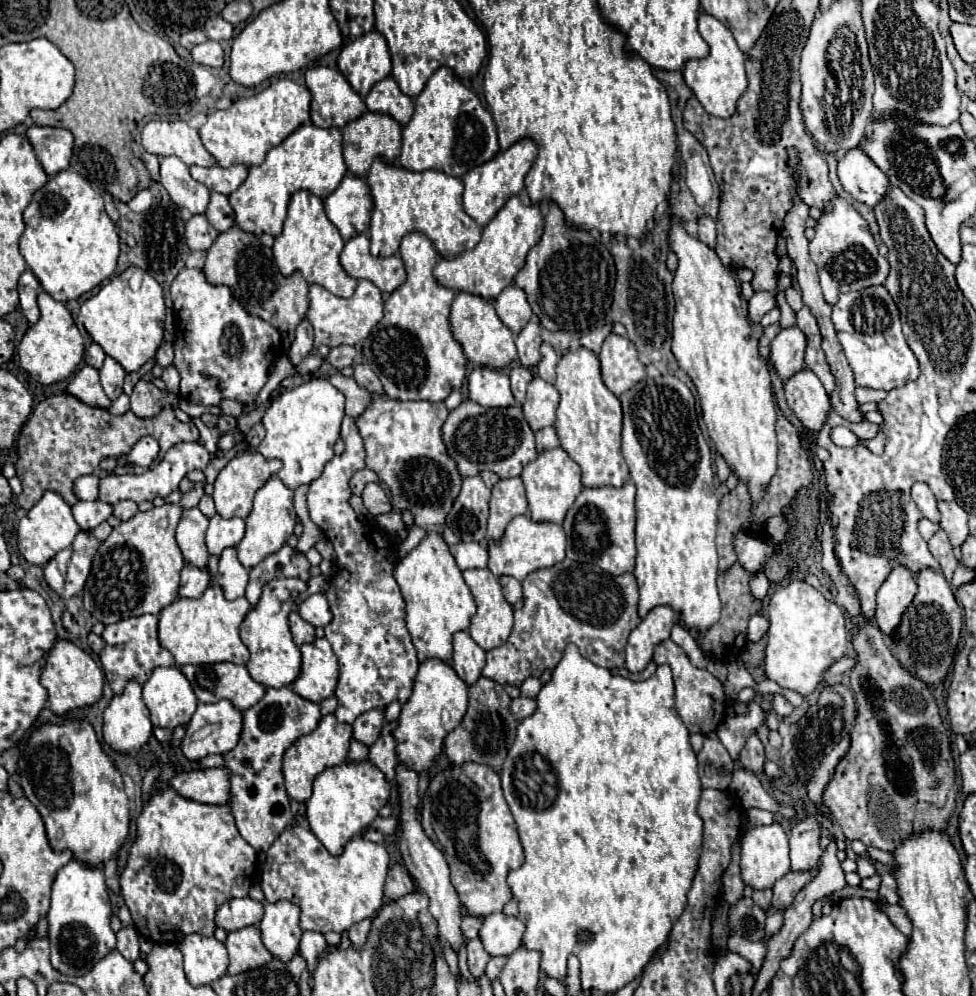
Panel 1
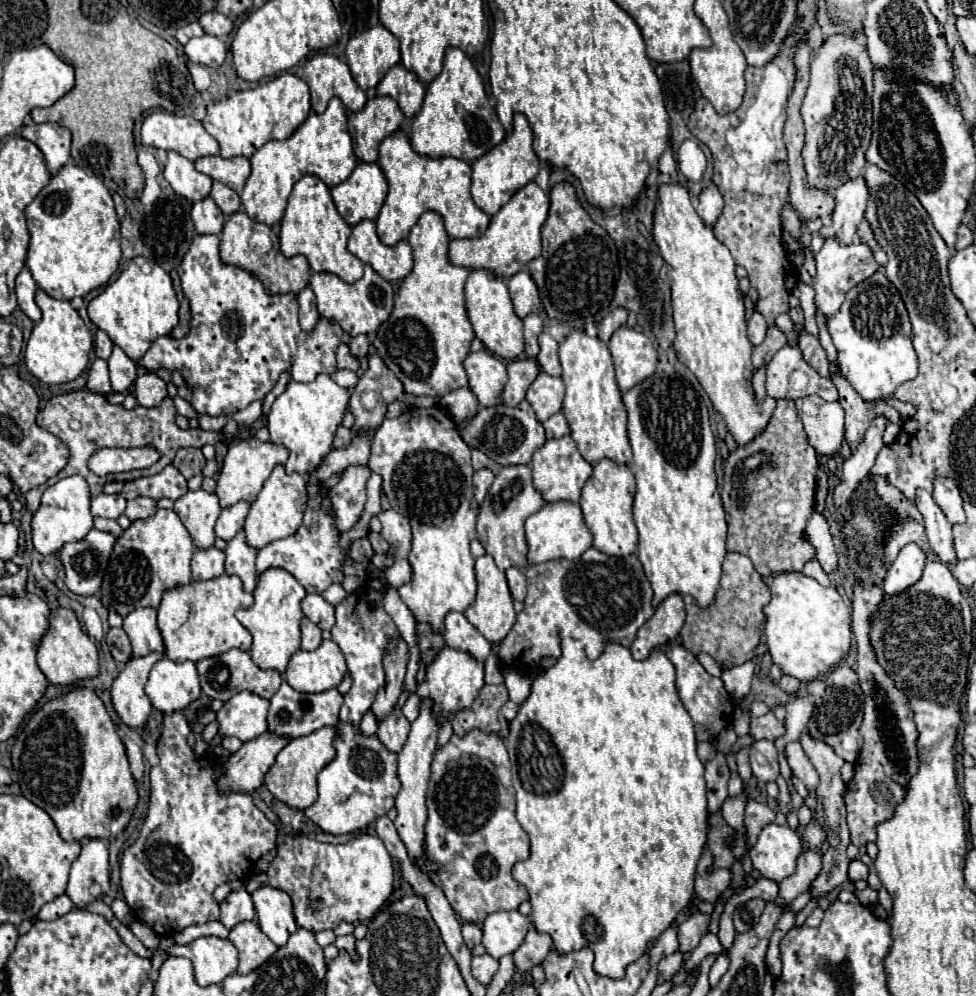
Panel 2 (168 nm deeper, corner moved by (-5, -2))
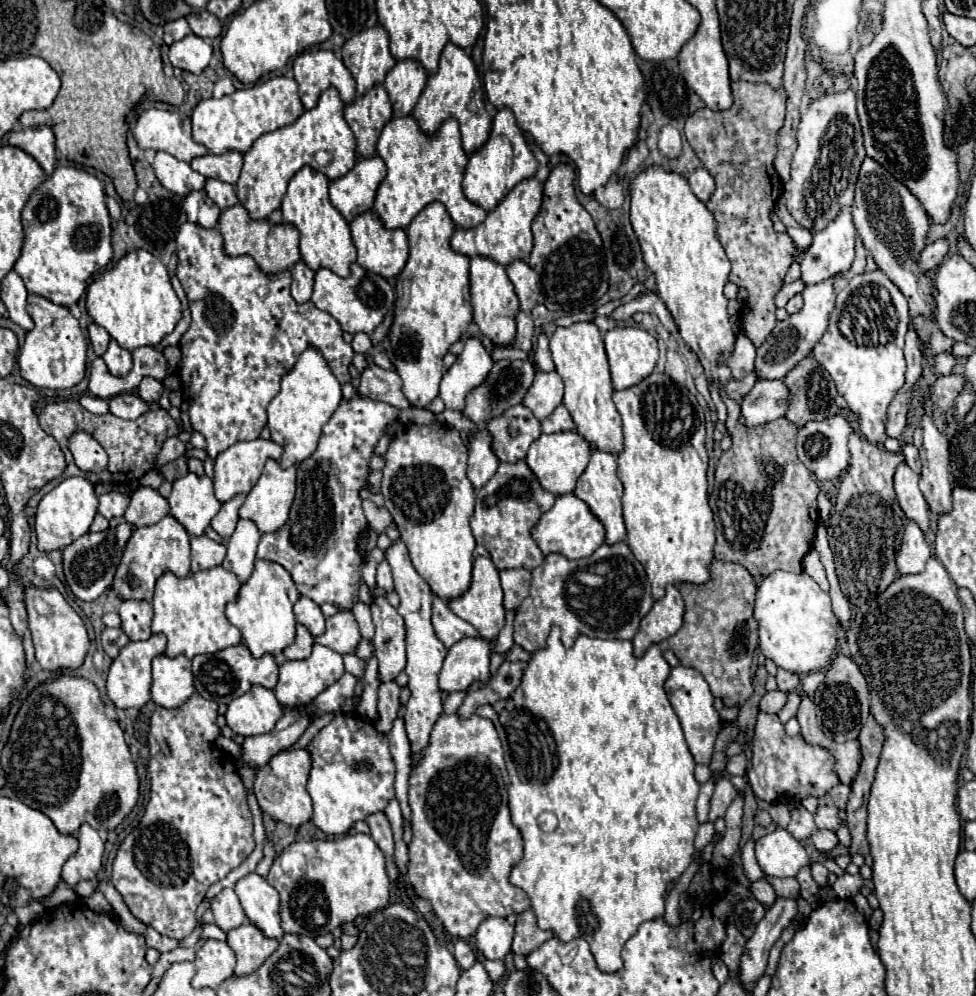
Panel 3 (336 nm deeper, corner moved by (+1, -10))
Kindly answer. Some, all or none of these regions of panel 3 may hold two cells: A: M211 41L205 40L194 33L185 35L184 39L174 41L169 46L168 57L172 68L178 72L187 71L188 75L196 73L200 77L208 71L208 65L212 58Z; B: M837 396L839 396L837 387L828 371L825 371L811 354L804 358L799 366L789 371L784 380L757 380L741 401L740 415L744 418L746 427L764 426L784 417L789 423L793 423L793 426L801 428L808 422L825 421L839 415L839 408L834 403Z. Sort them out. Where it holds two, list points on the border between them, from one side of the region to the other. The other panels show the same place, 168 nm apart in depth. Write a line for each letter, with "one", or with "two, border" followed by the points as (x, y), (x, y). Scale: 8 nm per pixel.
A: one
B: two, border (783, 380), (783, 385), (787, 389), (788, 402), (784, 416)

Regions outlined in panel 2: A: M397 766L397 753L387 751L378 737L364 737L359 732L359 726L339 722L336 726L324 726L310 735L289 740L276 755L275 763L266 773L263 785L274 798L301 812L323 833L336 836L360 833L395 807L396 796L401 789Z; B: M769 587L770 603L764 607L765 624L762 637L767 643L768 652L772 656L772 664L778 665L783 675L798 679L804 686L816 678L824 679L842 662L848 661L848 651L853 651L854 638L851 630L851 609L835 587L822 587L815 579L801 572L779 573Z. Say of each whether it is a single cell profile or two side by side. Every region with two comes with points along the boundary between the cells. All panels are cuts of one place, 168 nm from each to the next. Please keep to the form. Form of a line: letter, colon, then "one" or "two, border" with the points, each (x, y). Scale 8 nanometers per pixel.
A: two, border (336, 726), (337, 734), (333, 740), (335, 754), (317, 774), (315, 800), (301, 812)
B: one

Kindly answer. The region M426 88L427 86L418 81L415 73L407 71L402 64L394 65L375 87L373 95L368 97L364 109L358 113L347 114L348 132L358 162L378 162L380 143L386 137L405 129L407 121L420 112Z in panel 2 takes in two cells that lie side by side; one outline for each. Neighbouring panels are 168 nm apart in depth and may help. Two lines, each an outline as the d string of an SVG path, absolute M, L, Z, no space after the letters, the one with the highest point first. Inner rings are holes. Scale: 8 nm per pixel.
M402 64L394 65L375 87L373 95L390 97L398 102L406 121L415 117L422 109L427 86L418 81L415 73L407 71Z
M368 97L362 111L347 114L348 132L358 162L377 163L382 140L405 129L406 125L397 101L390 97Z

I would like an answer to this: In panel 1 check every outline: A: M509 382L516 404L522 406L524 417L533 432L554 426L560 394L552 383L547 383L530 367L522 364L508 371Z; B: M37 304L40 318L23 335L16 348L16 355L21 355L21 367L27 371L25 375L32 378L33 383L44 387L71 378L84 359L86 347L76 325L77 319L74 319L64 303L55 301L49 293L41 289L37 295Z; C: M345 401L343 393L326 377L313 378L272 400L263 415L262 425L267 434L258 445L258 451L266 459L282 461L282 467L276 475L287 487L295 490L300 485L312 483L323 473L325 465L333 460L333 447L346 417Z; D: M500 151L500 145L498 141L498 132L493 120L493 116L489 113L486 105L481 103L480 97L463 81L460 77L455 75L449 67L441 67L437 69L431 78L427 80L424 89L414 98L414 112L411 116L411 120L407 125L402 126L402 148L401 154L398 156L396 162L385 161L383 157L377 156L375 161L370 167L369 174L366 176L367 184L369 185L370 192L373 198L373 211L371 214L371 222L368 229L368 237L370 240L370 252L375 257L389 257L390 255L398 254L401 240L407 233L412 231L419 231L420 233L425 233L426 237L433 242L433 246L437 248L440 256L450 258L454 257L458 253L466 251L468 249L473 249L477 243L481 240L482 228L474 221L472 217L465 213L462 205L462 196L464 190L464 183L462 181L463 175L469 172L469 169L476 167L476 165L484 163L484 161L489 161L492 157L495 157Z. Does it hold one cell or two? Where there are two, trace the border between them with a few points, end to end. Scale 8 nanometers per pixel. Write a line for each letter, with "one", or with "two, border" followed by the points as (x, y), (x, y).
A: two, border (535, 375), (525, 389), (525, 399), (522, 405)
B: one
C: one
D: two, border (396, 161), (402, 166), (413, 170), (419, 171), (421, 169), (434, 168), (461, 178)

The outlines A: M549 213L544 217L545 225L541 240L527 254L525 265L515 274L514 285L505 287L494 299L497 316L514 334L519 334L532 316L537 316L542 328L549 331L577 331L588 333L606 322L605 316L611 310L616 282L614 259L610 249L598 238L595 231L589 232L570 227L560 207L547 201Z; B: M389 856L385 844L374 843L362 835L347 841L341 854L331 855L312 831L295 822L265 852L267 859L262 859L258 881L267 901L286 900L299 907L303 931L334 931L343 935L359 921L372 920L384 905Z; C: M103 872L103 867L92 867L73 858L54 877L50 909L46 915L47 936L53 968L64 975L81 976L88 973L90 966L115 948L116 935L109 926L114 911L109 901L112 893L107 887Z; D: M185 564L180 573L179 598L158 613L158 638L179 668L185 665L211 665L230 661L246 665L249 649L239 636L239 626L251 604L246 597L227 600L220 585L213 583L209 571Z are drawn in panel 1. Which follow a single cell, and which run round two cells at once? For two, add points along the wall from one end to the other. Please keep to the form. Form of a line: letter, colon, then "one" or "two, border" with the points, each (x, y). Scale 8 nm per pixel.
A: two, border (514, 284), (525, 293), (528, 305), (534, 315)
B: one
C: one
D: two, border (212, 584), (195, 598), (189, 596), (180, 597)

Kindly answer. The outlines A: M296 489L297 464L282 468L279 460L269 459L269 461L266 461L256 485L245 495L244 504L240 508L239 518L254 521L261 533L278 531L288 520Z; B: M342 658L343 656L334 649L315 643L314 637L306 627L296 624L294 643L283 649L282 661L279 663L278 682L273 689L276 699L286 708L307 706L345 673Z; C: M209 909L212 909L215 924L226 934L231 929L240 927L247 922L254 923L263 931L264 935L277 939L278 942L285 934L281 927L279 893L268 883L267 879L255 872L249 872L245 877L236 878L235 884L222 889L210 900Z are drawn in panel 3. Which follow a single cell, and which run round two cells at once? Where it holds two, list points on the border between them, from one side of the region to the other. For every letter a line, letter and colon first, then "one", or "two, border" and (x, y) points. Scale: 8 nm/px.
A: one
B: two, border (314, 641), (311, 653), (305, 658), (282, 659)
C: two, border (231, 886), (240, 904), (249, 921)

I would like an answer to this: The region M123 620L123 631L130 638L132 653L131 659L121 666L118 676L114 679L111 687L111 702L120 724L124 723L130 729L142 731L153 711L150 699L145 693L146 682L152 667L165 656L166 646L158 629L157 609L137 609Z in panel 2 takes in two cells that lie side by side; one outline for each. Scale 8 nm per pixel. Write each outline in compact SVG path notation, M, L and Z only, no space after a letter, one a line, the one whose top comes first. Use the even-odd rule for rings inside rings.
M137 609L123 620L123 631L130 638L132 659L145 657L149 653L161 653L165 656L166 646L158 629L157 609Z
M149 653L145 657L131 658L121 666L111 687L111 702L120 724L144 730L153 711L145 686L152 667L162 658L161 653Z

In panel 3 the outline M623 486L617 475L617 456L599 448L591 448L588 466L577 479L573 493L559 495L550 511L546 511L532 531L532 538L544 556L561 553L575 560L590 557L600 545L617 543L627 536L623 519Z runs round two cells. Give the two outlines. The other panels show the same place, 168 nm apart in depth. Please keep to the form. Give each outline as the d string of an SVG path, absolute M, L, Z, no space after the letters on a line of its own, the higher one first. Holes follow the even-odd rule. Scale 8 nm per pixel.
M591 448L588 466L577 479L574 495L590 507L592 513L602 521L606 528L606 543L617 543L627 536L623 519L623 486L617 475L617 456L599 448Z
M573 493L559 495L550 511L546 511L532 531L532 538L542 550L544 556L561 553L564 557L575 560L590 557L606 541L606 528L602 521L592 513L590 507Z

